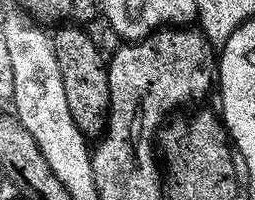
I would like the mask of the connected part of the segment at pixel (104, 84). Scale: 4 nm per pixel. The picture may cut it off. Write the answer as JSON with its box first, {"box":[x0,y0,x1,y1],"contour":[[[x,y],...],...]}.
{"box":[51,24,109,139],"contour":[[[61,24],[54,30],[57,31],[52,31],[51,37],[55,60],[59,60],[63,93],[67,95],[67,108],[71,108],[71,120],[75,120],[86,139],[96,139],[105,133],[105,123],[109,121],[109,67],[106,55],[98,46],[98,39],[80,25]]]}

